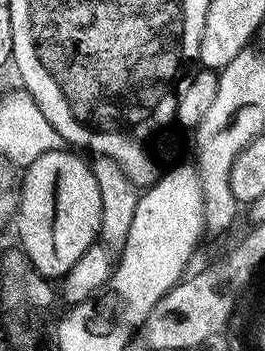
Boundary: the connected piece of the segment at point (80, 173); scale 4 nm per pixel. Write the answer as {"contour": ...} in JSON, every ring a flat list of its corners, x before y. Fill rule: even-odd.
{"contour":[[70,149,45,151,28,167,34,175,58,175,54,183,50,179,24,195,24,211,30,219,19,218,18,239,30,263,42,276,50,281,61,280,62,276,80,261,80,257,99,238,101,229,101,197,97,179,89,162,82,160]]}

